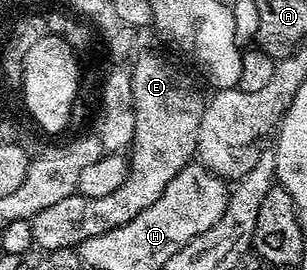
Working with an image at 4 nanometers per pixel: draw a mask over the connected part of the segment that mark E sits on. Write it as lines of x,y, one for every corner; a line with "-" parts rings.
151,52
144,56
136,55
130,70
135,129
125,182
121,182
113,194
105,194
105,198
85,198
76,194
61,198
61,202
33,217
30,222
34,247
43,248
39,250
44,253
62,248
78,249
85,238
97,238
97,234
125,226
125,222
137,218
141,210
153,206
153,202
165,194
165,186
169,186
169,182
181,174
183,167
196,159
197,126
201,122
204,101
199,100
190,78
182,76
165,57
154,56

